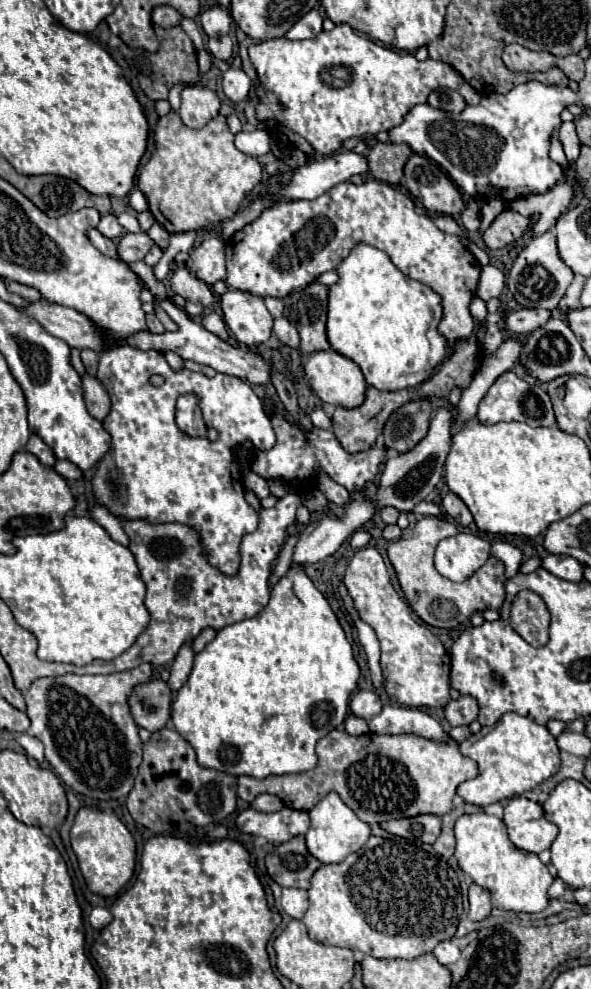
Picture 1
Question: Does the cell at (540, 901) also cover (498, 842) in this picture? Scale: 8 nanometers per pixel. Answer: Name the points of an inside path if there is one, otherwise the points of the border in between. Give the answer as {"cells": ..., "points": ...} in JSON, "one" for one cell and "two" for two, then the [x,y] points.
{"cells":"one","points":[[516,873]]}

